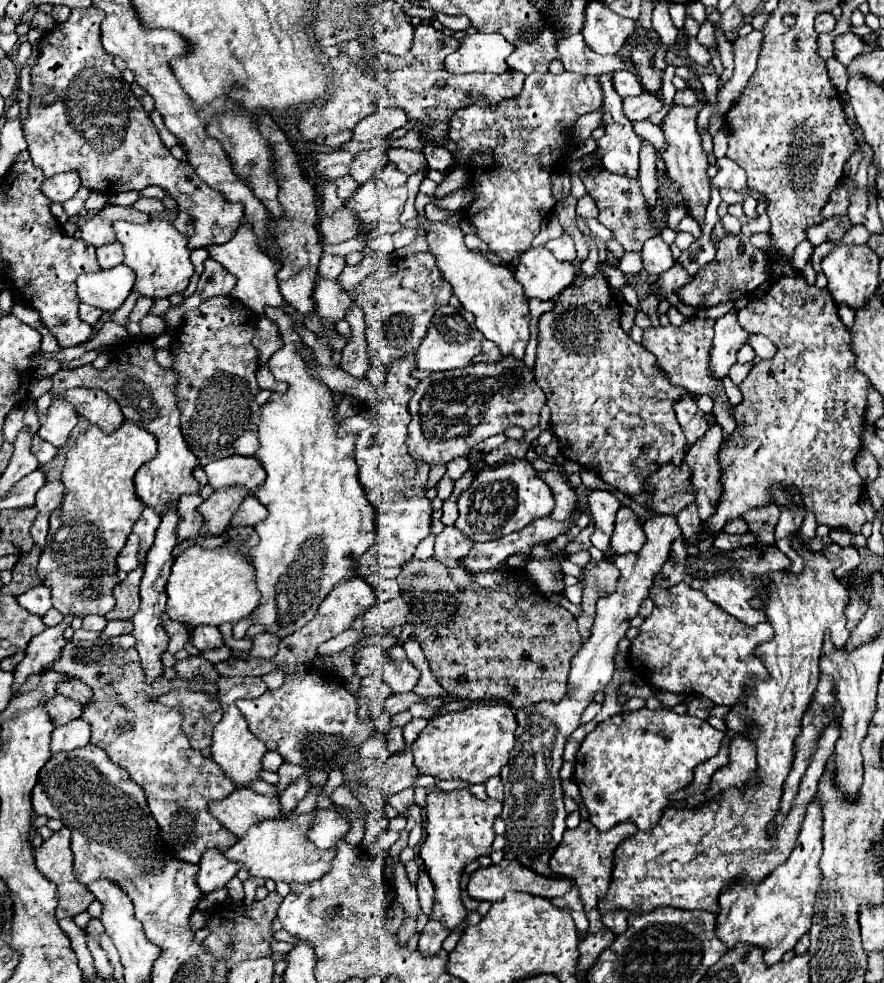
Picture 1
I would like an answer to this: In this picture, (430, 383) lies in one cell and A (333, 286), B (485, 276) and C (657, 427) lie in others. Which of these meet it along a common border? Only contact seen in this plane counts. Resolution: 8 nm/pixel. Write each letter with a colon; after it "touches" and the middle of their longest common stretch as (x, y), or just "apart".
A: apart
B: touches (512, 357)
C: touches (540, 388)

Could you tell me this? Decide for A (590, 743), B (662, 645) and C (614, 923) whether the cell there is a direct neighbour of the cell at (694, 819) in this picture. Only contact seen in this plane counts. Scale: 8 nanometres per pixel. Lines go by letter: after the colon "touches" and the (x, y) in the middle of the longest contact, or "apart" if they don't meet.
A: touches (711, 756)
B: touches (761, 661)
C: touches (616, 910)

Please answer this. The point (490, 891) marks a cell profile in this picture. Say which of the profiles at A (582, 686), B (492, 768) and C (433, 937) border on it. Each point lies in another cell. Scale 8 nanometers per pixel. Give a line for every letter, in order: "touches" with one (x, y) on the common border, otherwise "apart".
A: touches (533, 869)
B: apart
C: apart

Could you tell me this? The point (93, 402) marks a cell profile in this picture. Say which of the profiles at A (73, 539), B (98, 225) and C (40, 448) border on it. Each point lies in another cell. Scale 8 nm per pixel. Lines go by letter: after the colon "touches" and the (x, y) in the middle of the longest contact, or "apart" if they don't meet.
A: touches (104, 429)
B: apart
C: apart

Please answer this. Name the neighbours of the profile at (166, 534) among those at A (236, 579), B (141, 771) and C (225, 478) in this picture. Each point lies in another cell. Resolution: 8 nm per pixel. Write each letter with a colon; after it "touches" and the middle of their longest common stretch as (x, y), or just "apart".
A: touches (166, 585)
B: touches (140, 661)
C: apart

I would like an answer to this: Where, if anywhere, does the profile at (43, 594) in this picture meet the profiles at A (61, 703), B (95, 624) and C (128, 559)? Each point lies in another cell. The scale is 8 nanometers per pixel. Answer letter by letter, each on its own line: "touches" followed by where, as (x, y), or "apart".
A: apart
B: apart
C: apart

